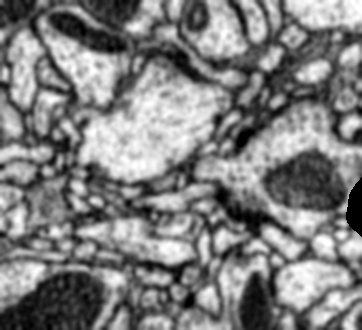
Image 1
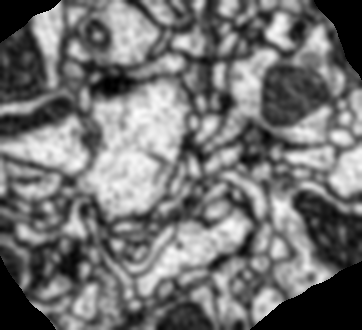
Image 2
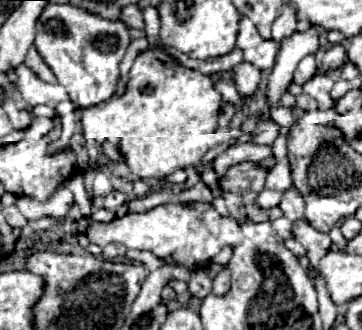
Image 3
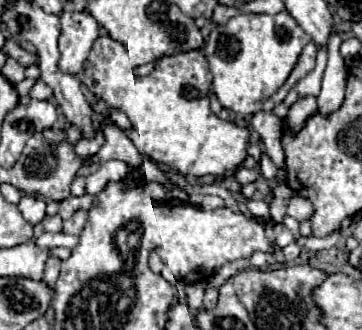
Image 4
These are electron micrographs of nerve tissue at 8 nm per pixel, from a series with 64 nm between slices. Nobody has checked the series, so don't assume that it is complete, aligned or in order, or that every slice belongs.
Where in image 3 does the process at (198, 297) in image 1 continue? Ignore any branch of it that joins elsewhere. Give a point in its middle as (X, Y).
(221, 283)

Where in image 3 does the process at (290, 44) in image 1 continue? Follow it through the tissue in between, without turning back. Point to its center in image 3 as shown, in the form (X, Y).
(285, 26)

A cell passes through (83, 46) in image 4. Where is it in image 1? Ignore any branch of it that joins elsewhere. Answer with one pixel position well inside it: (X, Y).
(257, 25)

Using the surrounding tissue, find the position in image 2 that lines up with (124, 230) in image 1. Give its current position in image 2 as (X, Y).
(178, 251)

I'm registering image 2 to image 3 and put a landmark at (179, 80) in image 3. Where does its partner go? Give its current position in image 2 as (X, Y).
(139, 87)

